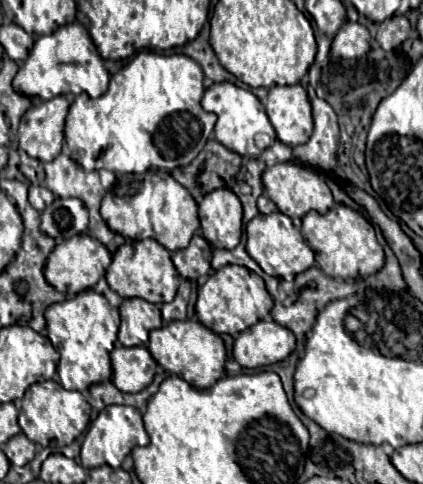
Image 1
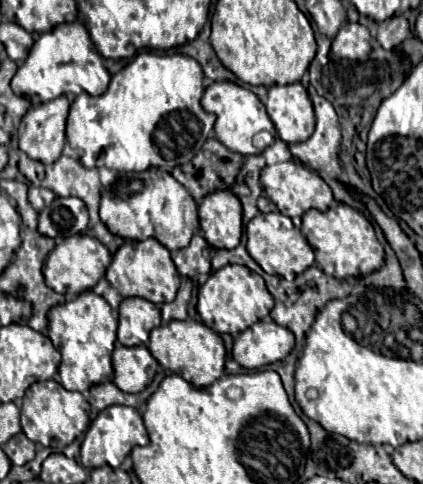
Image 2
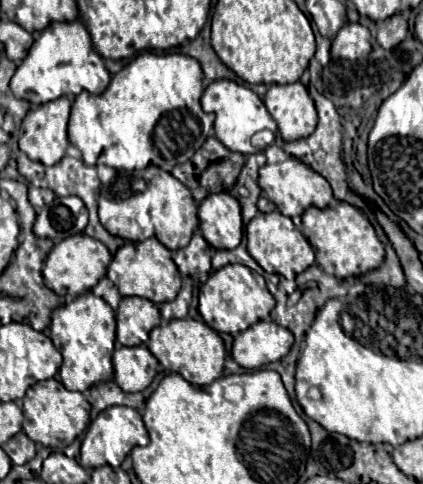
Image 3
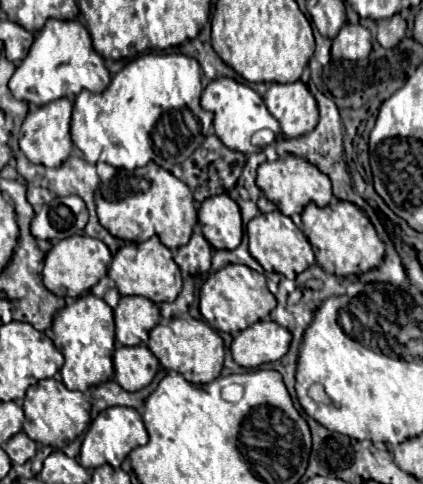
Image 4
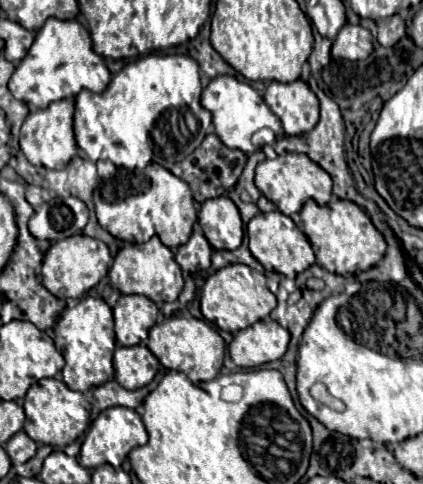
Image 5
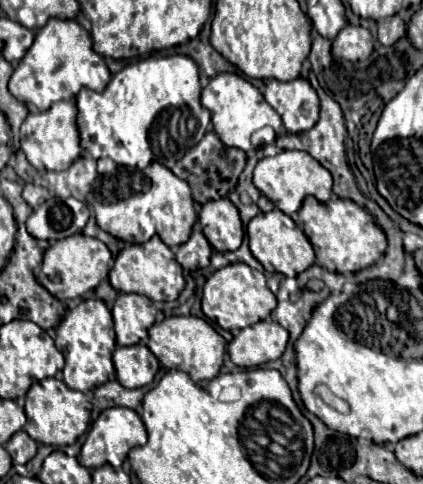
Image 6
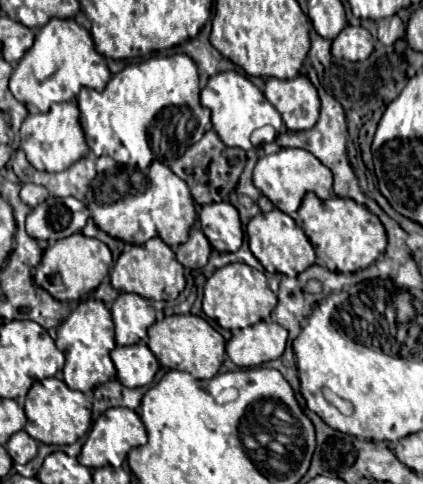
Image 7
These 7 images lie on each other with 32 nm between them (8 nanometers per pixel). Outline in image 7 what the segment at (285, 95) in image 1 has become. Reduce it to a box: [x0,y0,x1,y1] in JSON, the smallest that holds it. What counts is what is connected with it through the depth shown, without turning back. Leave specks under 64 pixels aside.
[264,74,320,130]

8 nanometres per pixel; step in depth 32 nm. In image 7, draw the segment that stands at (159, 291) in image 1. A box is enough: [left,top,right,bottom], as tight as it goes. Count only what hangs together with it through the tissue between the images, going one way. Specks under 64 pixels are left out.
[112,236,186,300]

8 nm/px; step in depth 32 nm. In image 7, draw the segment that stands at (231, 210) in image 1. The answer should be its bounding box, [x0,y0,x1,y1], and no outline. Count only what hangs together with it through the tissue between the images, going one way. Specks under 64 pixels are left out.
[200,202,242,252]

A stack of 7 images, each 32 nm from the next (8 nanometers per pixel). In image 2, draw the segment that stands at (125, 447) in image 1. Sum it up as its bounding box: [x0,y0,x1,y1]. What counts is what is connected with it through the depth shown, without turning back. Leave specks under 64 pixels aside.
[80,406,150,468]

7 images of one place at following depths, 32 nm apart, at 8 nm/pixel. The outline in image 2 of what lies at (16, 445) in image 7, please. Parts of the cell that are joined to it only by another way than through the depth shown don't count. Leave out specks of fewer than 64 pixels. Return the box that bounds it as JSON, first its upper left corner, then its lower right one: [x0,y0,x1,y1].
[2,432,34,466]

